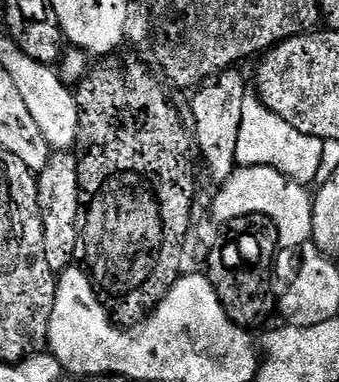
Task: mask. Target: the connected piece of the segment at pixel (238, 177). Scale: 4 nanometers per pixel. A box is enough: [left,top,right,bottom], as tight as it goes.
[213,166,313,252]

